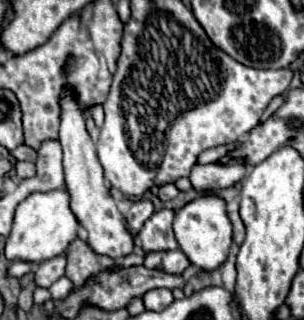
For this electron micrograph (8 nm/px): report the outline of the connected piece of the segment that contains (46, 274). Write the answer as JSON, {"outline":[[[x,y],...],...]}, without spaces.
{"outline":[[[64,255],[42,261],[40,265],[36,265],[36,273],[34,273],[36,285],[38,287],[50,287],[54,281],[64,277],[64,267],[66,267],[66,257]]]}

